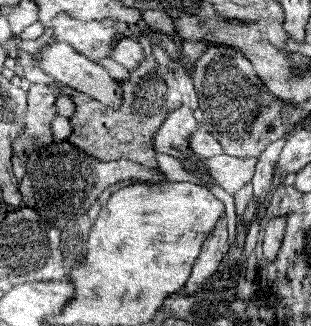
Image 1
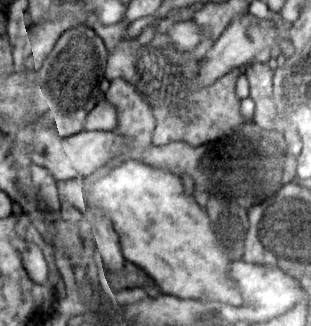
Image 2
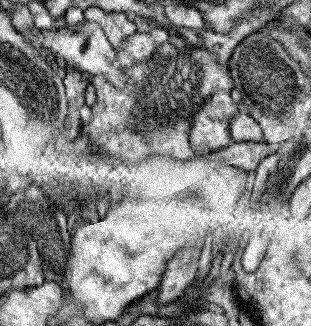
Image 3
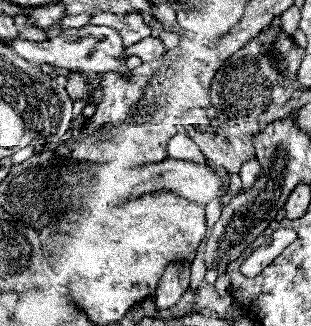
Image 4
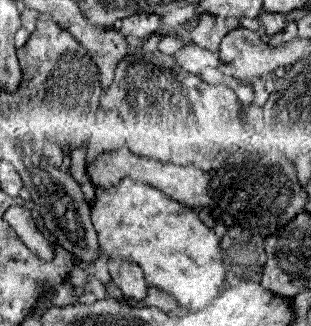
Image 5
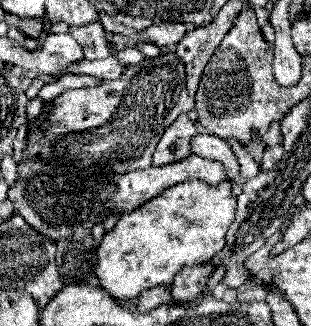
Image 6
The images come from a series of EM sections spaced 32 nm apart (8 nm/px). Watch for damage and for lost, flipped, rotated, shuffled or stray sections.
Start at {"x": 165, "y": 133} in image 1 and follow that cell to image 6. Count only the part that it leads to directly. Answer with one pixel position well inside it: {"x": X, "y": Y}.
{"x": 173, "y": 144}

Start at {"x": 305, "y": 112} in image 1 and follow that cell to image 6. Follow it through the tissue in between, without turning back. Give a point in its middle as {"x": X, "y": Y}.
{"x": 237, "y": 96}

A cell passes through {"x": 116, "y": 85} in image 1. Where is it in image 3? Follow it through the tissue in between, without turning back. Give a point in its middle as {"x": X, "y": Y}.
{"x": 86, "y": 46}

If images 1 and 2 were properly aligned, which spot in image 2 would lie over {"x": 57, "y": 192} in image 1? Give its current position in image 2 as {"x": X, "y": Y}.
{"x": 252, "y": 169}

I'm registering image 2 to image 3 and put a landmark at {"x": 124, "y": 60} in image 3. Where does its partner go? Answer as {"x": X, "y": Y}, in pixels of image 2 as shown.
{"x": 207, "y": 50}

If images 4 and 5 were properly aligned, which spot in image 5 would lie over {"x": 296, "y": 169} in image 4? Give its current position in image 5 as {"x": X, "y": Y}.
{"x": 6, "y": 148}

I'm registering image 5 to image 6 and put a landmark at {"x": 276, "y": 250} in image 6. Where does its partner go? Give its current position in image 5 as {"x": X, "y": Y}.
{"x": 43, "y": 250}

